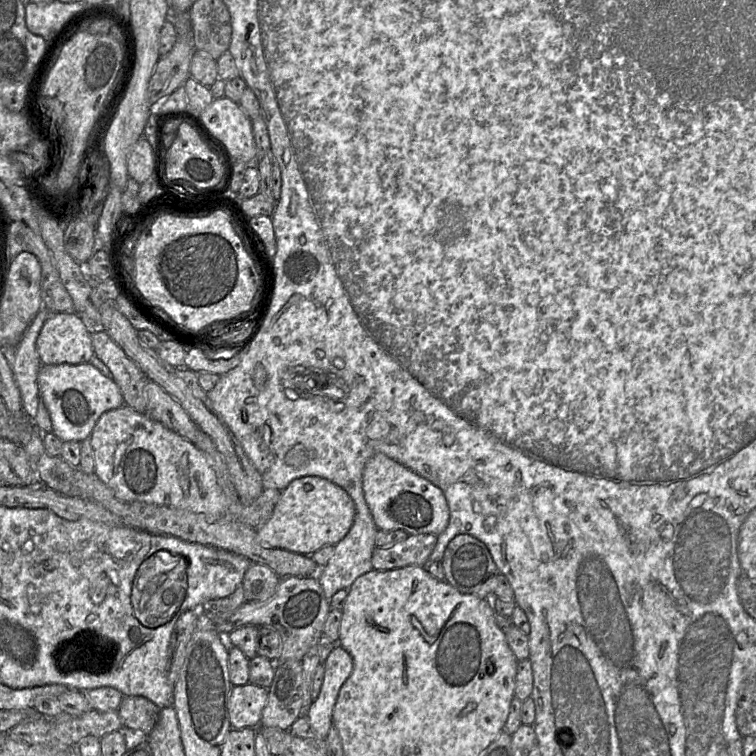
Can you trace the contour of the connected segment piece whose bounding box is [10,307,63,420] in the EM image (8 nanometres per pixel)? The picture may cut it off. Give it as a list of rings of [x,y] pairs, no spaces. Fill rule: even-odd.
[[[42,307],[10,356],[11,369],[21,394],[23,412],[31,420],[34,420],[38,412],[38,372],[42,366],[36,350],[36,341],[45,321],[55,313],[63,312],[53,312]]]

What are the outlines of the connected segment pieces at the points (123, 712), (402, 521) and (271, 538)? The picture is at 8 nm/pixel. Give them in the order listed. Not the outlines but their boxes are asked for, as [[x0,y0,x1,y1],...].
[[118,696,160,735],[362,453,450,536],[257,476,356,555]]

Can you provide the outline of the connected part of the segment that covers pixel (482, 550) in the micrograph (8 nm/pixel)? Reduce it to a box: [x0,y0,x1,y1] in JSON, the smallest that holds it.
[441,534,499,598]

